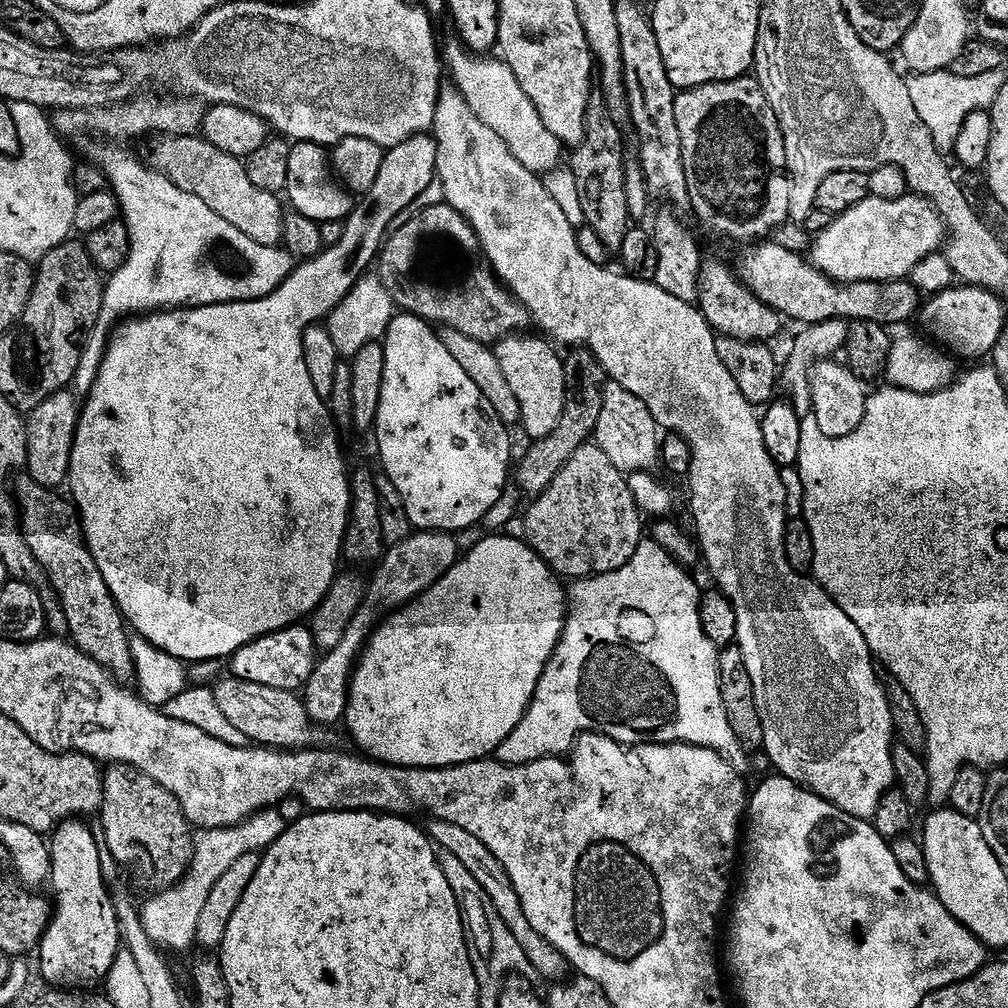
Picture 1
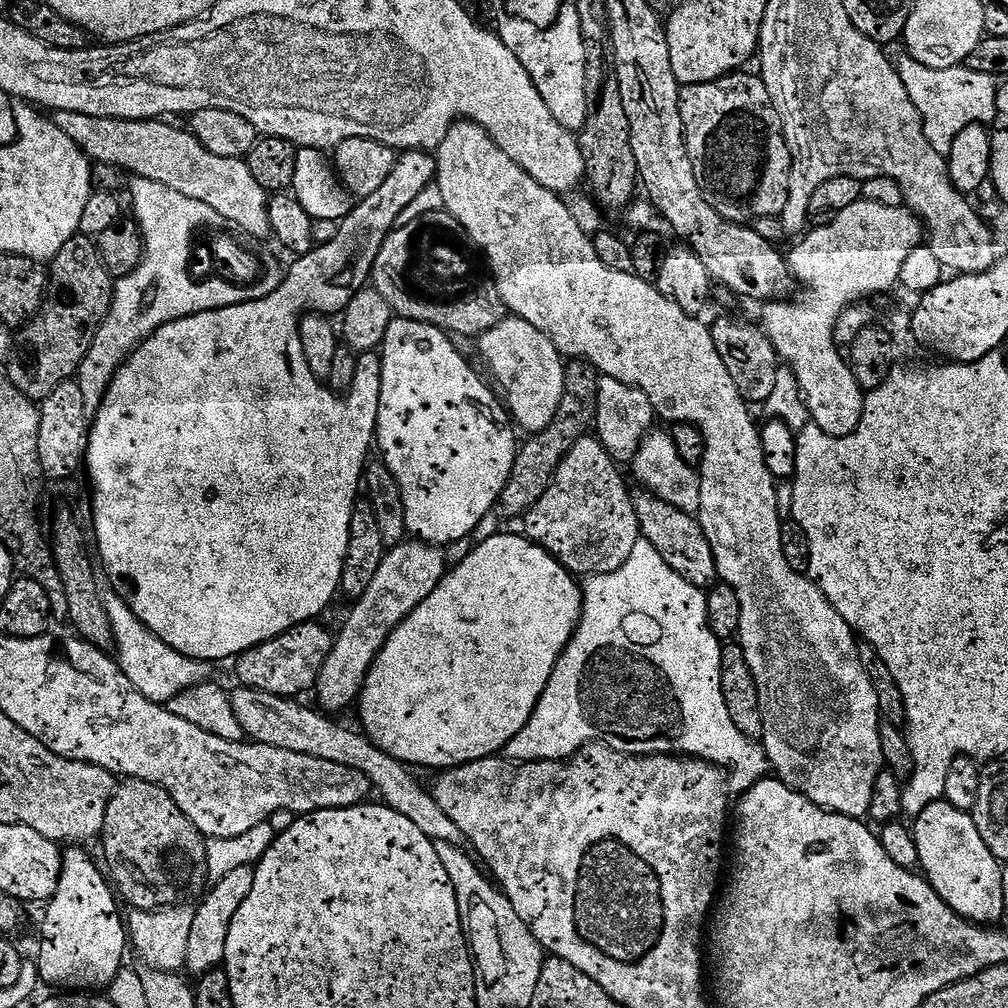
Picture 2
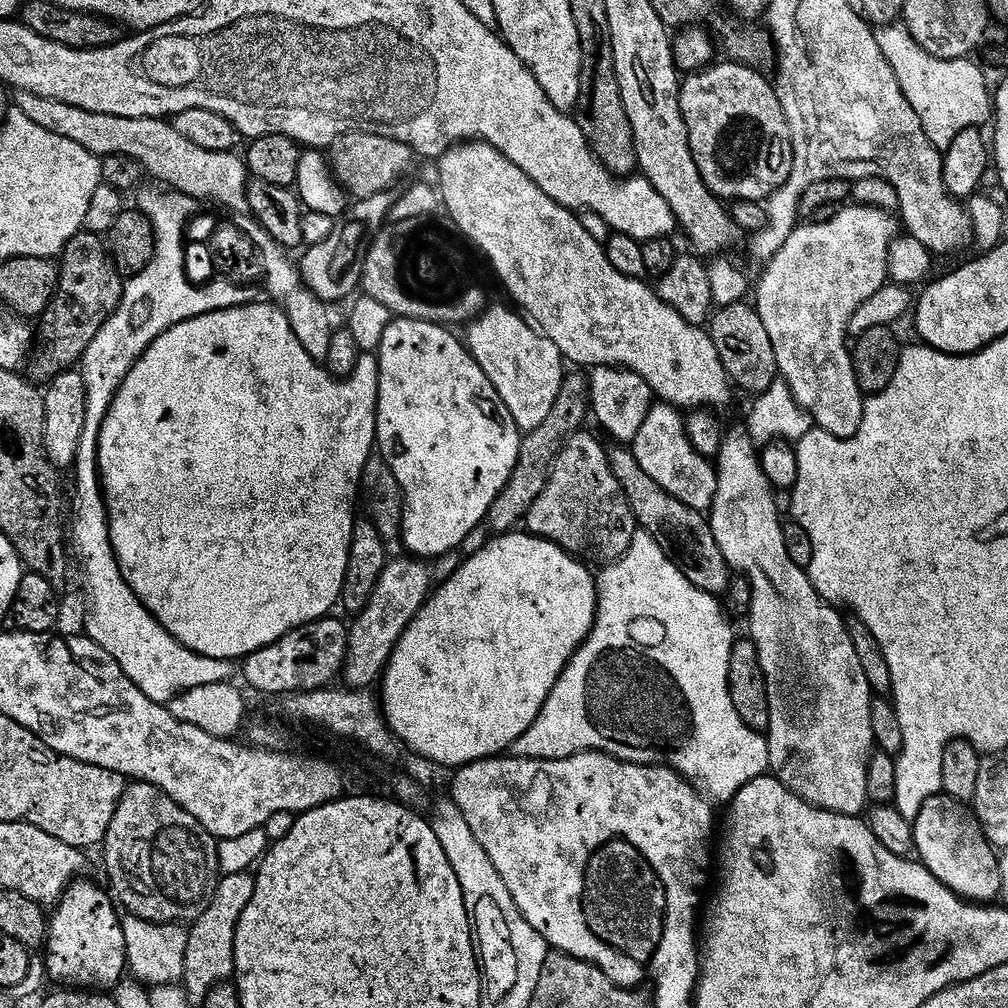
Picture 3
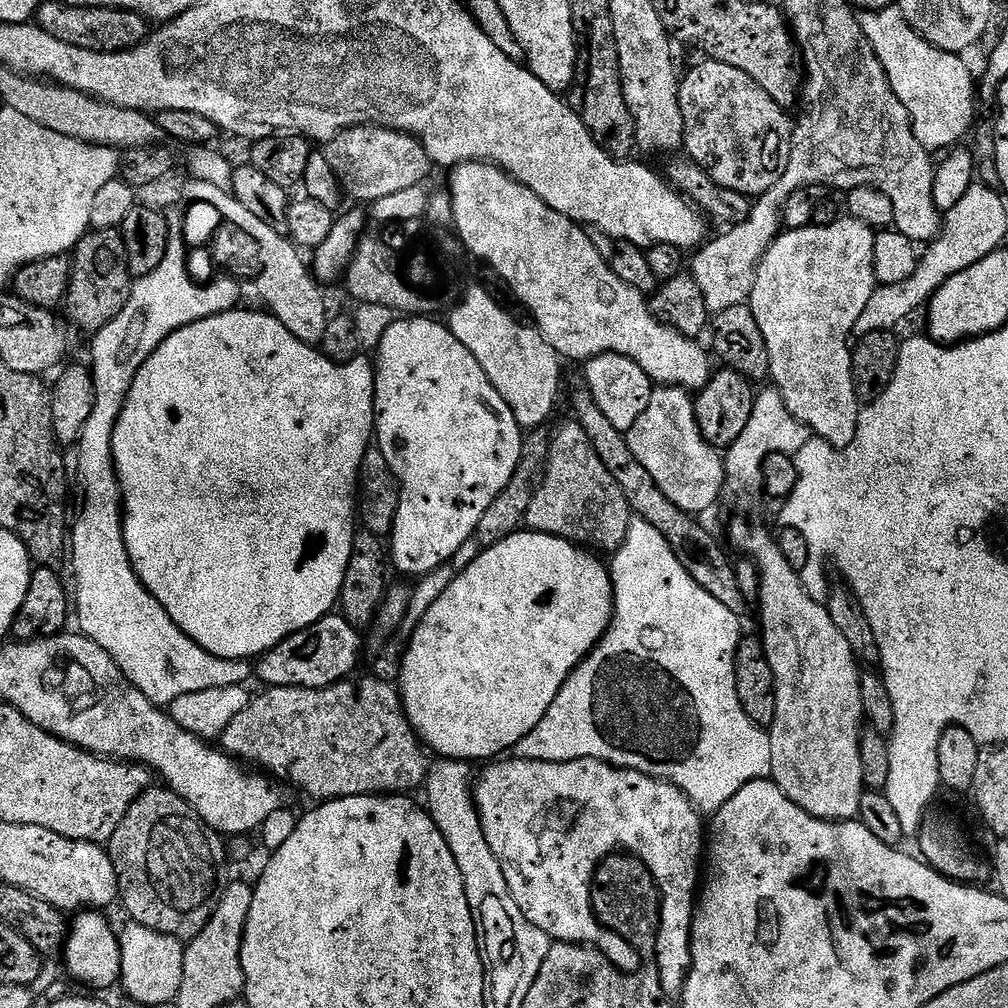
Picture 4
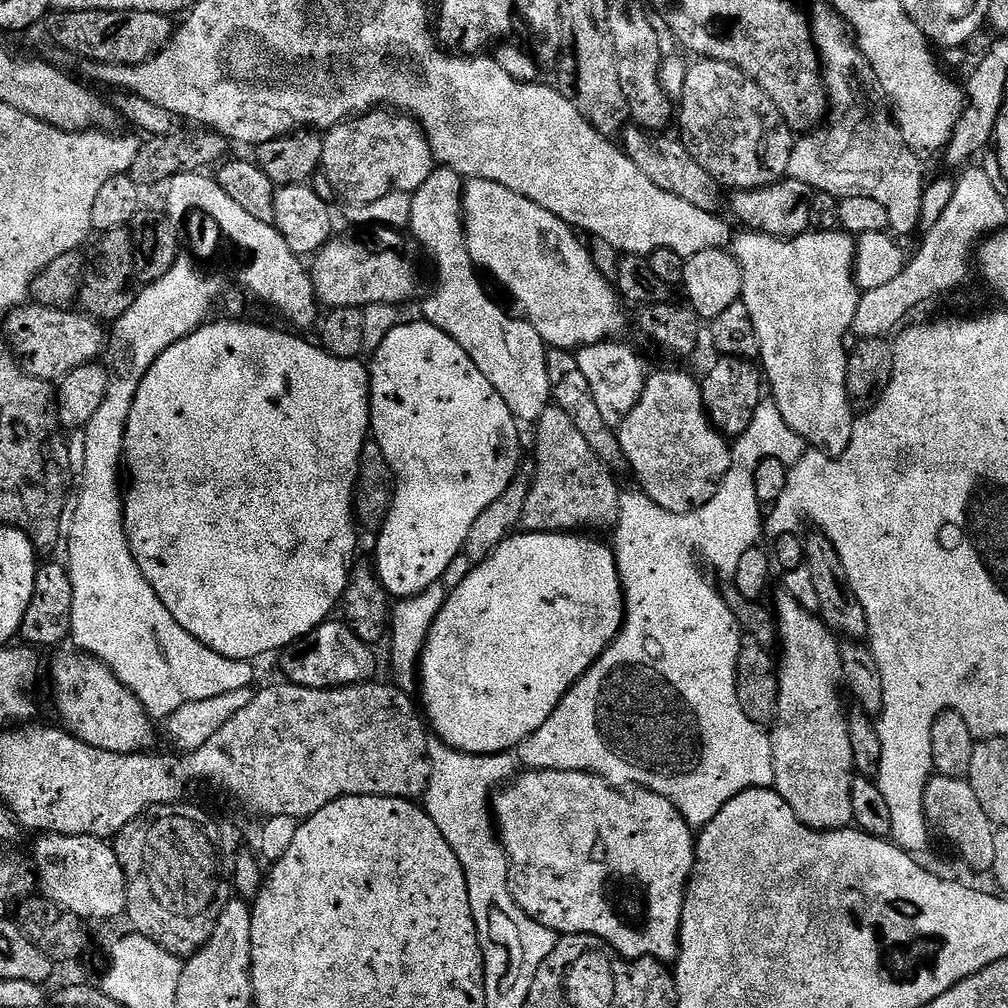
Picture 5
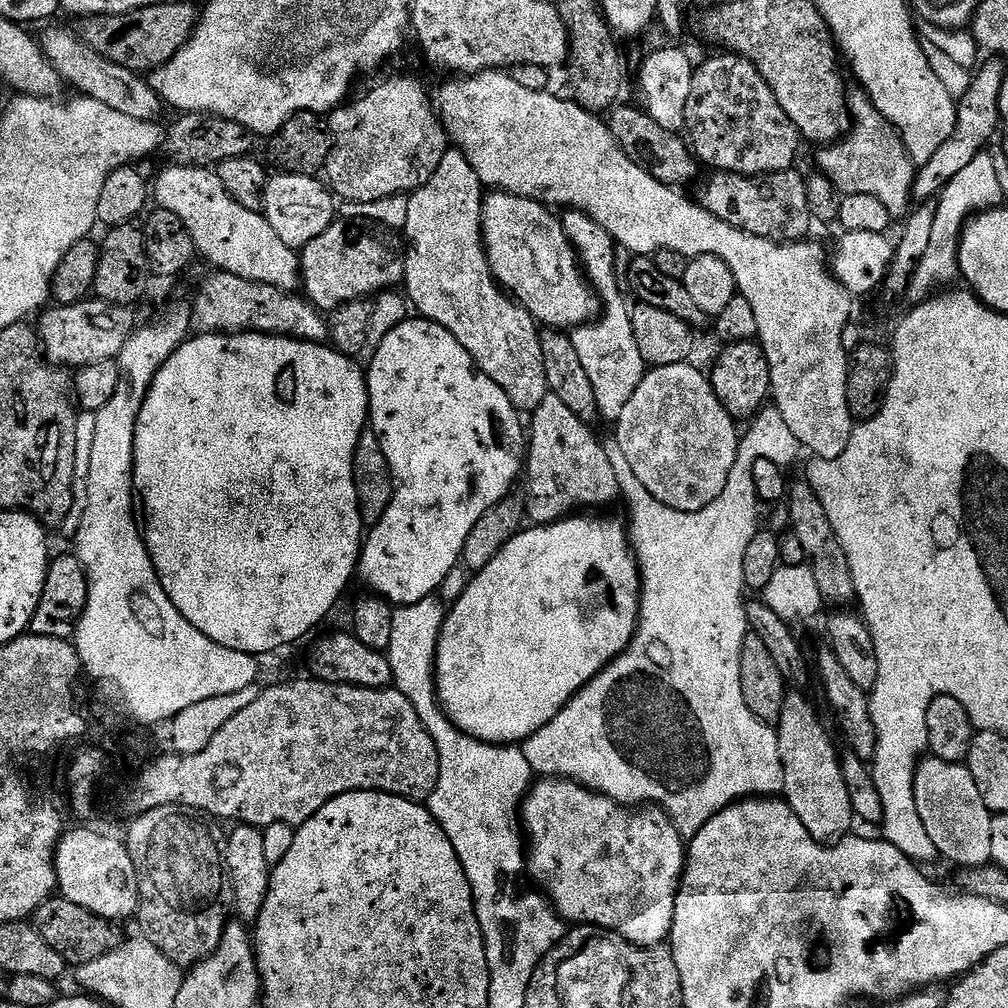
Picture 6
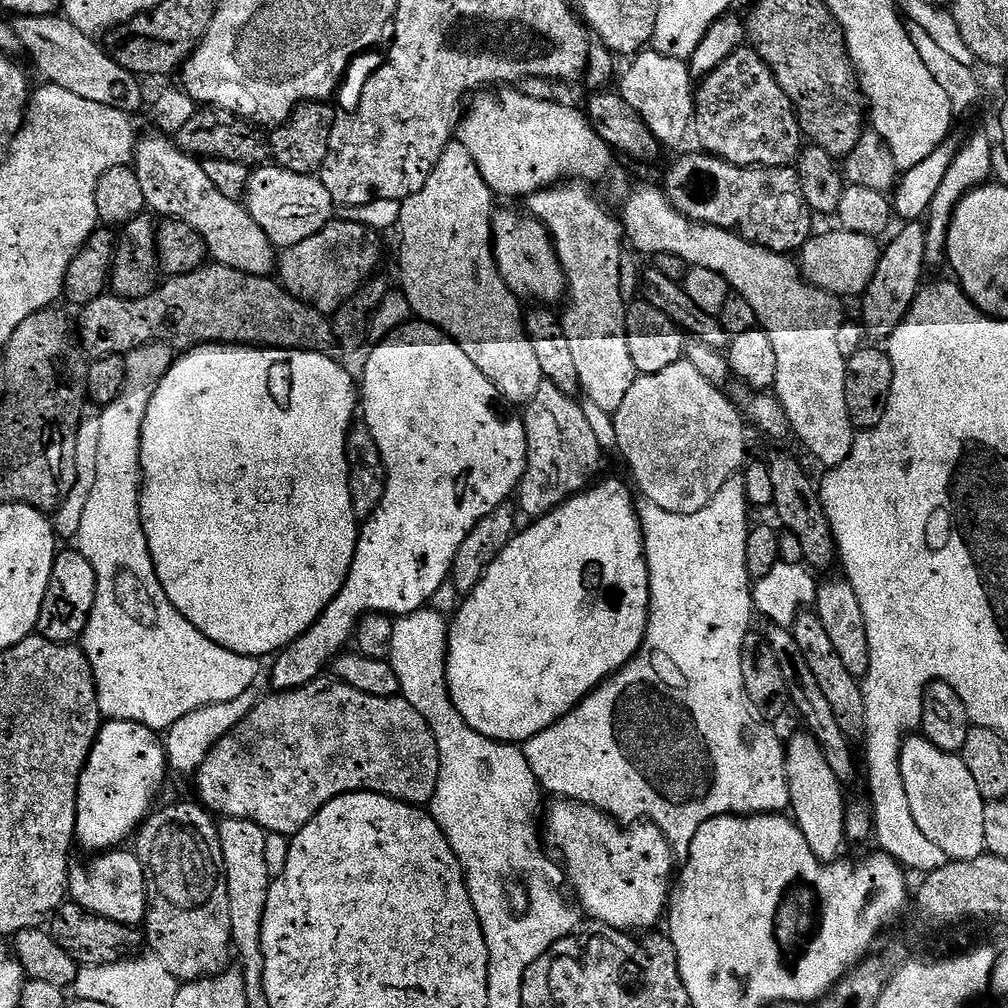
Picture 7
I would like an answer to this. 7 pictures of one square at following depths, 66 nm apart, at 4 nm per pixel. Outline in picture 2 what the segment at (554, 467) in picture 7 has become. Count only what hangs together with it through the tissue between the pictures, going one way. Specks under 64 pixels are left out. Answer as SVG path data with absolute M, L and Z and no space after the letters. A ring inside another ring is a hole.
M595 435L584 436L574 442L566 458L558 466L552 484L538 498L538 502L522 517L523 535L544 548L550 555L577 578L587 578L598 574L610 574L618 566L626 566L634 546L642 538L638 526L638 514L634 514L634 502L630 488L624 485L624 476L619 472L617 461L602 447Z

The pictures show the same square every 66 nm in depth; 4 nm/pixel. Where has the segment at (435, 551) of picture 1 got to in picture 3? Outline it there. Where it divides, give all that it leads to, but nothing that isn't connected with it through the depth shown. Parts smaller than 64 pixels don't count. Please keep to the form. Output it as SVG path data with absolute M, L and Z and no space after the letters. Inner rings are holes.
M395 557L389 561L370 596L370 602L349 625L347 658L342 669L343 683L349 689L366 690L373 687L374 680L383 675L402 634L431 595L434 584L431 567L425 561L405 557Z

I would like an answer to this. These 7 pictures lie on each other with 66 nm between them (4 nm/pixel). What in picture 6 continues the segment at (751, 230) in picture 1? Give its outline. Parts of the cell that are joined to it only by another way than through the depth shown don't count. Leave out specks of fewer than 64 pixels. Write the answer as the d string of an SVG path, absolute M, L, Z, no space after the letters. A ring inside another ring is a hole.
M716 54L713 60L706 61L701 68L699 65L693 71L692 81L690 82L690 98L686 102L684 126L687 139L690 141L692 155L705 169L708 167L708 170L715 170L717 172L733 172L739 176L754 176L759 178L761 176L769 176L771 172L789 171L795 165L792 163L796 160L796 151L802 147L800 133L796 131L794 122L790 122L790 118L786 118L786 110L782 110L782 106L778 106L778 98L774 94L774 90L770 90L770 86L766 86L766 78L762 78L762 74L758 74L758 70L746 58L731 54Z

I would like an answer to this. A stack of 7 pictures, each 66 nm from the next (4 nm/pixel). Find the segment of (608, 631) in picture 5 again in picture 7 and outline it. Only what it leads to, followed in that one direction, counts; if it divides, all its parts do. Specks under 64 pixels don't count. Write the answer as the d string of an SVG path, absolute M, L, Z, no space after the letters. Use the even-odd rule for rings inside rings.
M603 480L572 496L548 515L539 517L525 532L517 532L506 550L490 562L490 570L486 570L482 582L478 582L478 586L463 597L456 615L451 617L448 630L448 689L458 714L462 714L465 722L486 738L520 746L539 732L547 732L551 724L558 723L567 712L577 708L597 686L620 668L625 668L640 653L650 618L650 574L644 553L644 527L636 513L633 489L628 489L620 480Z

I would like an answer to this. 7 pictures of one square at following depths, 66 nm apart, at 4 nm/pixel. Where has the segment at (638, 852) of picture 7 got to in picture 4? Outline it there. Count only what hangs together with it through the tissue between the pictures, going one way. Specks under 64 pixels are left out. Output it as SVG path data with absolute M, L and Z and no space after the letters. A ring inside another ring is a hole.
M500 758L485 768L488 769L474 780L476 813L480 816L490 850L494 850L500 859L502 874L514 902L518 902L518 910L522 910L522 914L526 914L526 918L553 941L586 944L608 957L615 968L621 968L623 972L636 971L642 960L632 960L628 944L620 944L616 936L608 936L608 932L592 920L592 912L588 912L588 872L592 872L592 864L596 864L612 844L628 844L628 848L636 848L636 852L652 864L652 872L660 876L660 884L664 884L664 892L668 892L668 904L664 904L664 936L660 936L660 958L654 964L660 970L664 993L670 998L683 993L688 967L692 965L694 893L702 876L702 857L706 852L706 824L700 821L703 820L701 813L697 812L690 798L665 780L656 780L629 768L616 768L601 760L538 762Z

